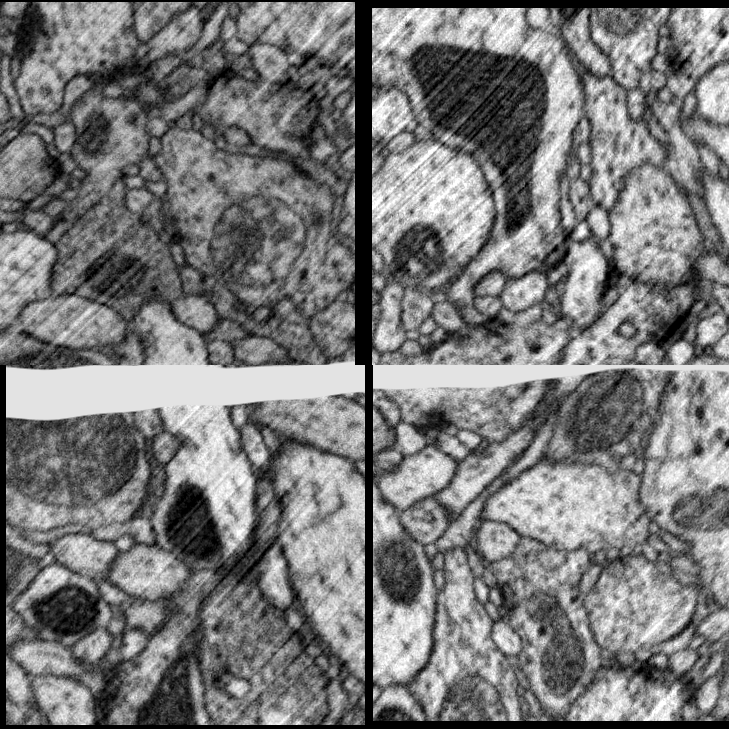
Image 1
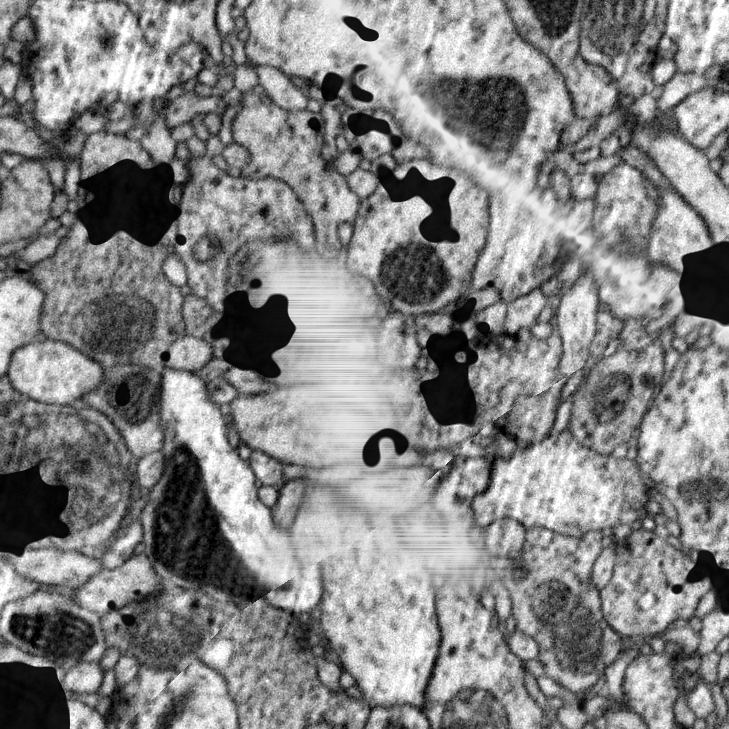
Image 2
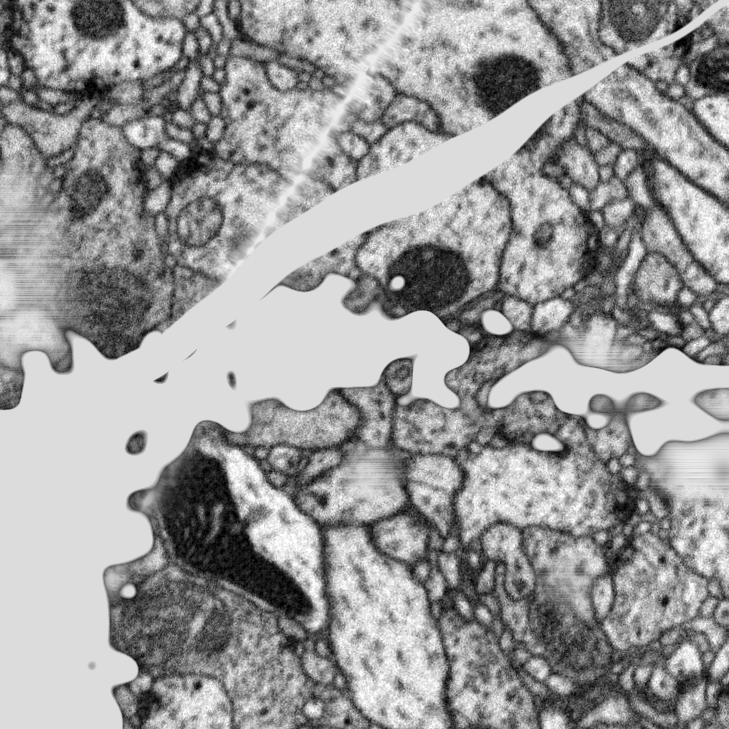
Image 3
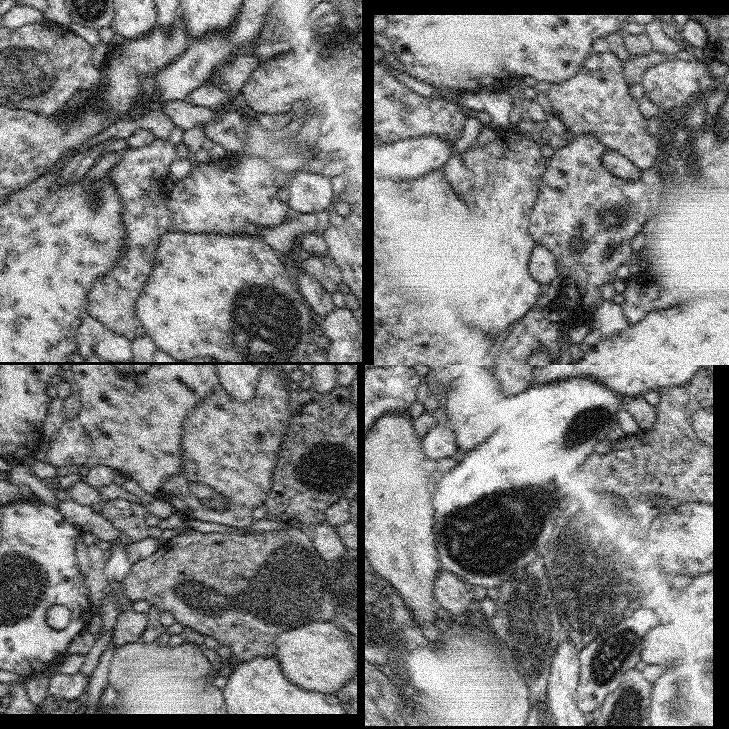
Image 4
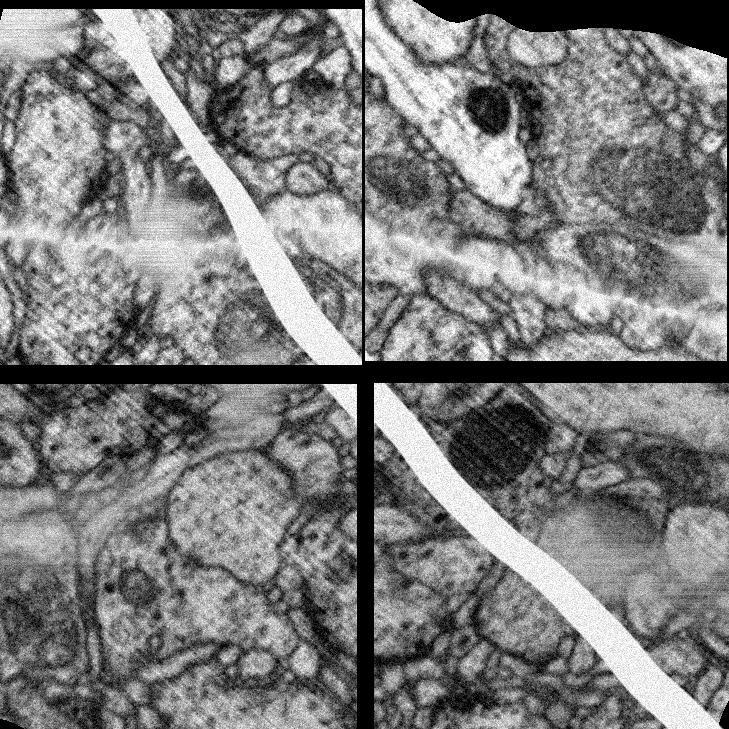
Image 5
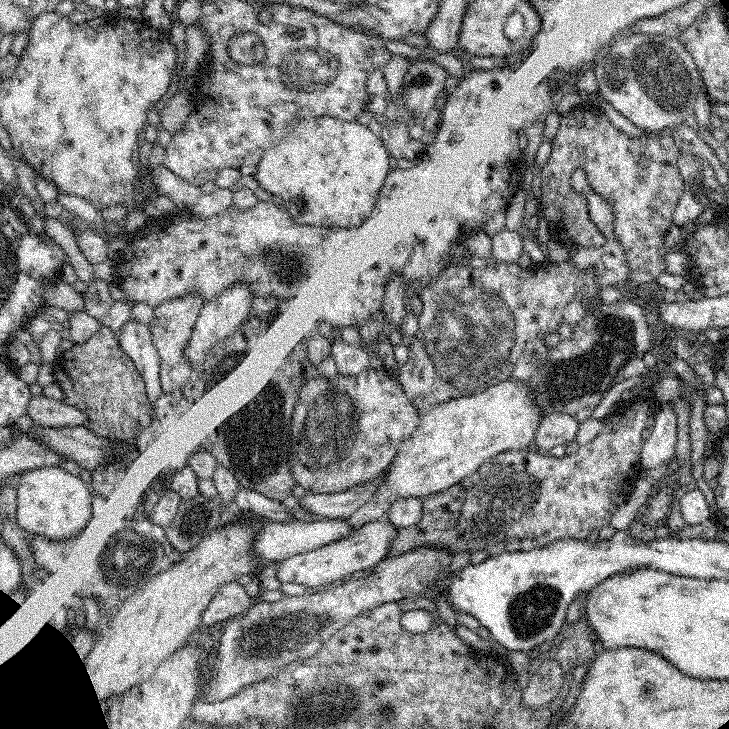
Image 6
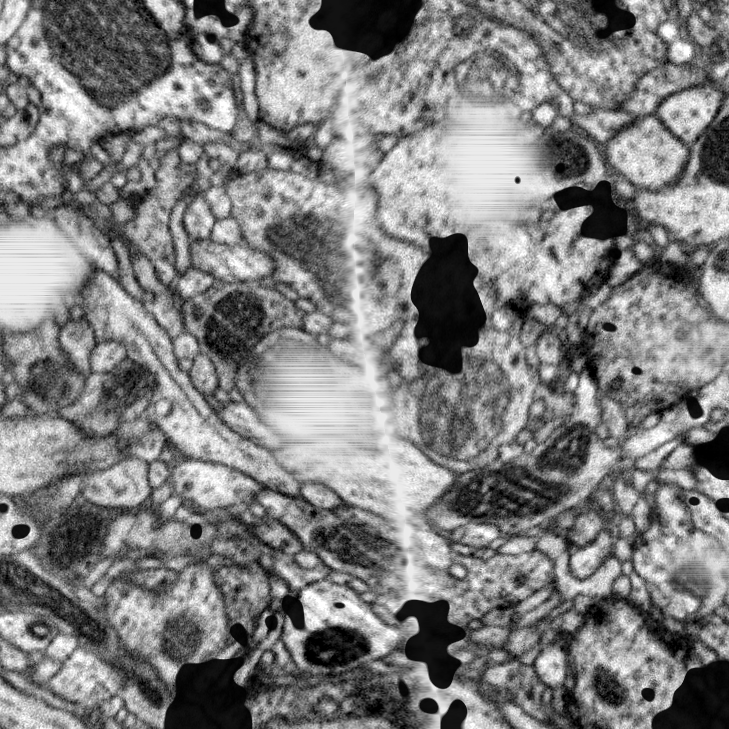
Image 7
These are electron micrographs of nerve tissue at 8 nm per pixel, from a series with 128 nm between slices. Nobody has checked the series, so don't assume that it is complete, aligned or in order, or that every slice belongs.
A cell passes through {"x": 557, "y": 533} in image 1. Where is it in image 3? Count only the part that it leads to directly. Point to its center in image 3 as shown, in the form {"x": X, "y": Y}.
{"x": 561, "y": 484}

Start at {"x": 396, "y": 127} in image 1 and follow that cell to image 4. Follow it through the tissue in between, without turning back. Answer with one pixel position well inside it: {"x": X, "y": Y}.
{"x": 95, "y": 340}

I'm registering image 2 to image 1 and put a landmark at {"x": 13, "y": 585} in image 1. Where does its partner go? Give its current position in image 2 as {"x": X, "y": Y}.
{"x": 12, "y": 607}

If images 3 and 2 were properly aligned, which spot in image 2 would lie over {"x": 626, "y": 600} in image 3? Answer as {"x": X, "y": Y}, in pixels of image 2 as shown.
{"x": 628, "y": 588}

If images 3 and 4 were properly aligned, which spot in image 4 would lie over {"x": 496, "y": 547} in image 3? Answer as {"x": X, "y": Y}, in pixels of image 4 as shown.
{"x": 551, "y": 268}

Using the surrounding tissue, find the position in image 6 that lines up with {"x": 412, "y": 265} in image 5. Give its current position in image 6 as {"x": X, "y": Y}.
{"x": 438, "y": 453}

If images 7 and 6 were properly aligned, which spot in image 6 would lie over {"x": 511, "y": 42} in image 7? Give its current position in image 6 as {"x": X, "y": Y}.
{"x": 297, "y": 30}

